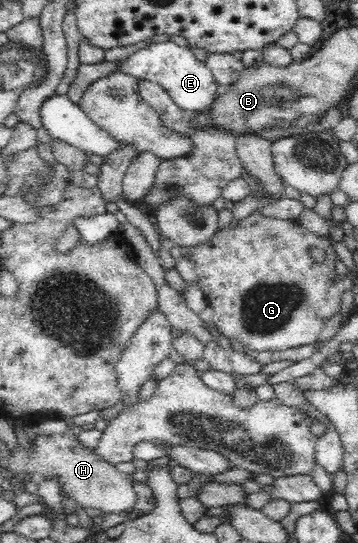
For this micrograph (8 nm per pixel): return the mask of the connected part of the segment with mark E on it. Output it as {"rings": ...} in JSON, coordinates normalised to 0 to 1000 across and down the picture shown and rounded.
{"rings":[[[439,76],[394,87],[338,112],[324,127],[327,133],[363,136],[383,147],[411,145],[433,151],[439,158],[455,160],[483,188],[525,210],[578,204],[617,166],[584,125],[534,98],[534,88],[500,85],[480,76]]]}

